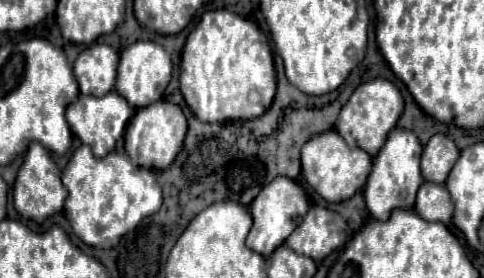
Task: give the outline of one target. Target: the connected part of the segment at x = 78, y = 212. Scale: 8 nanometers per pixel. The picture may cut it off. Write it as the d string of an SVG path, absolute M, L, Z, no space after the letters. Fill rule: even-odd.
M80 146L62 172L62 184L68 188L64 214L74 234L94 248L114 248L126 232L134 230L142 218L156 214L162 206L162 190L156 176L146 168L134 168L130 158L118 152L96 158L90 146Z

